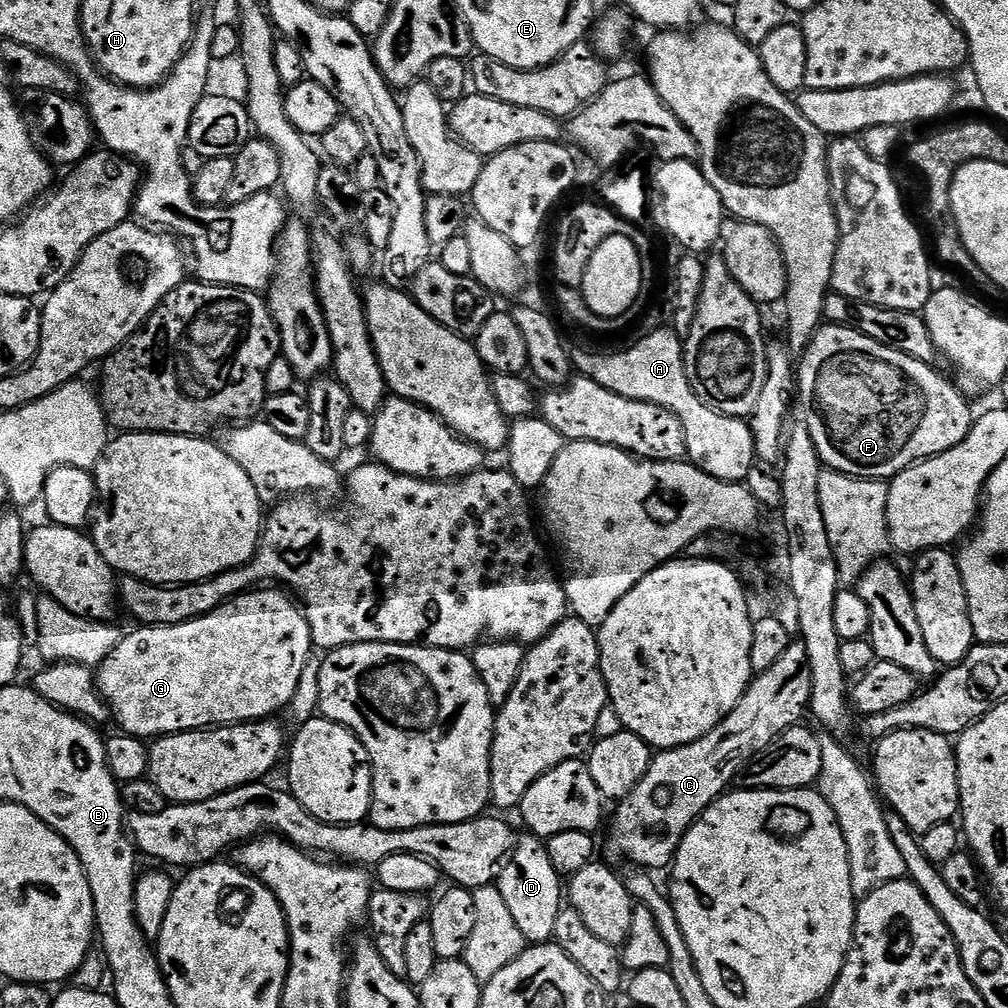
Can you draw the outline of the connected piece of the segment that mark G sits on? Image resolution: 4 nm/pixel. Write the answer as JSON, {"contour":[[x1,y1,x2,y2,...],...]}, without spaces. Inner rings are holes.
{"contour":[[264,586,244,592,210,614,181,624,136,626,132,633,122,636,120,644,95,669,94,675,96,689,107,704,111,719,120,723,121,733,159,738,175,732,198,732,213,726,275,717,275,712,287,709,294,698,302,670,313,655,305,609,287,591]]}

